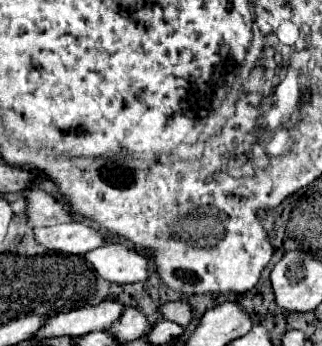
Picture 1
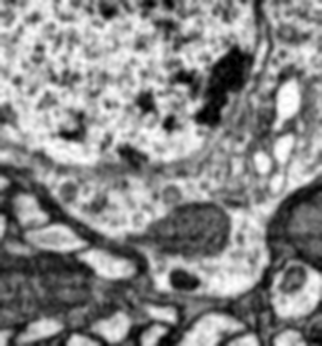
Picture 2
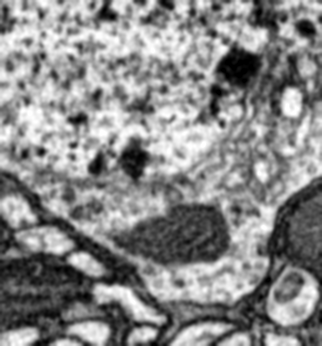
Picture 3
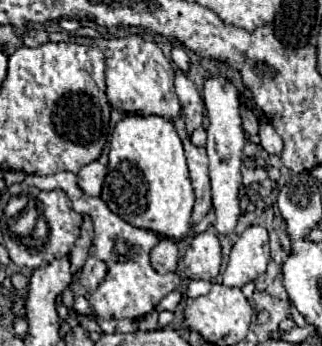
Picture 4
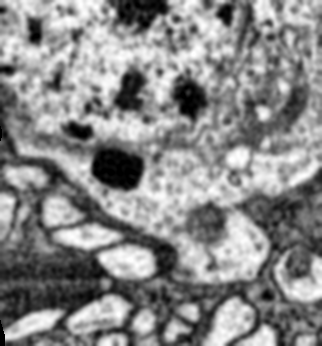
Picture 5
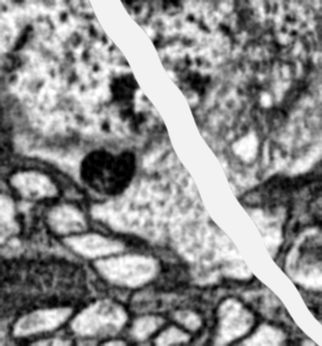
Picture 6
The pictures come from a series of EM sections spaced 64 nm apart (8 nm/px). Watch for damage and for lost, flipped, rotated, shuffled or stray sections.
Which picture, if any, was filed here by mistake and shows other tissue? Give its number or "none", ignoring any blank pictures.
4

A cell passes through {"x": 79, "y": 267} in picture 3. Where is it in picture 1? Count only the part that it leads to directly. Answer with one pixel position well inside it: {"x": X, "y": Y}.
{"x": 118, "y": 263}

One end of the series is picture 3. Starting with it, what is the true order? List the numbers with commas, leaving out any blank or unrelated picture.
3, 2, 1, 5, 6

